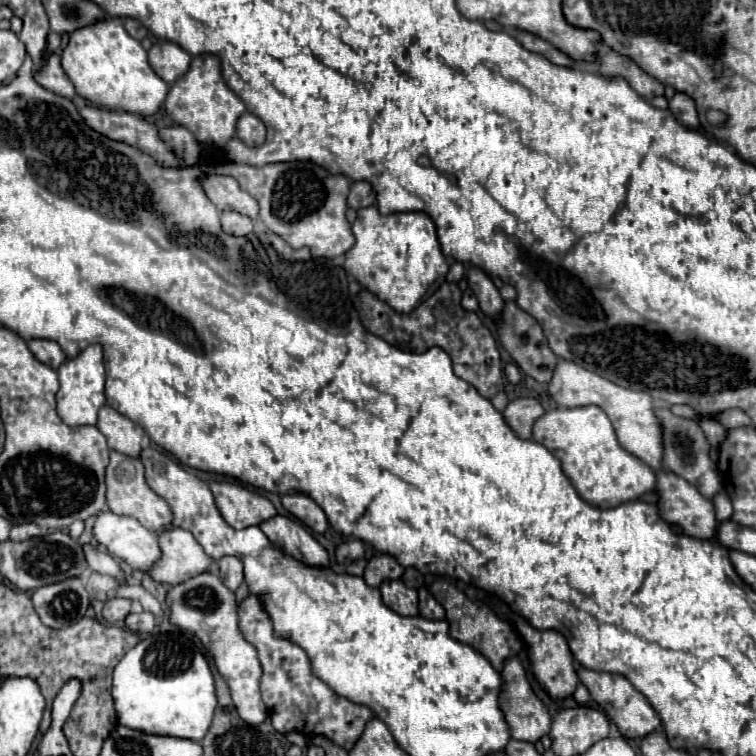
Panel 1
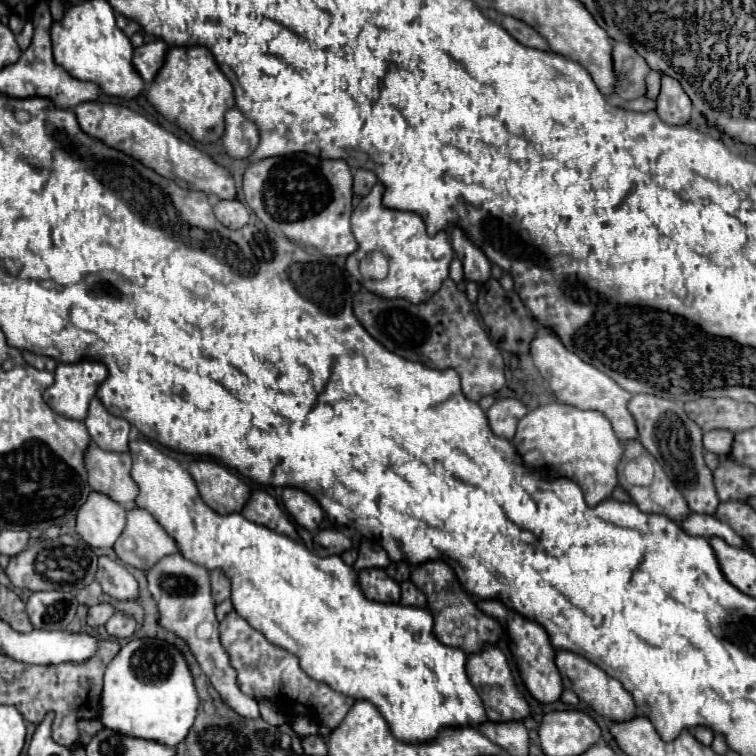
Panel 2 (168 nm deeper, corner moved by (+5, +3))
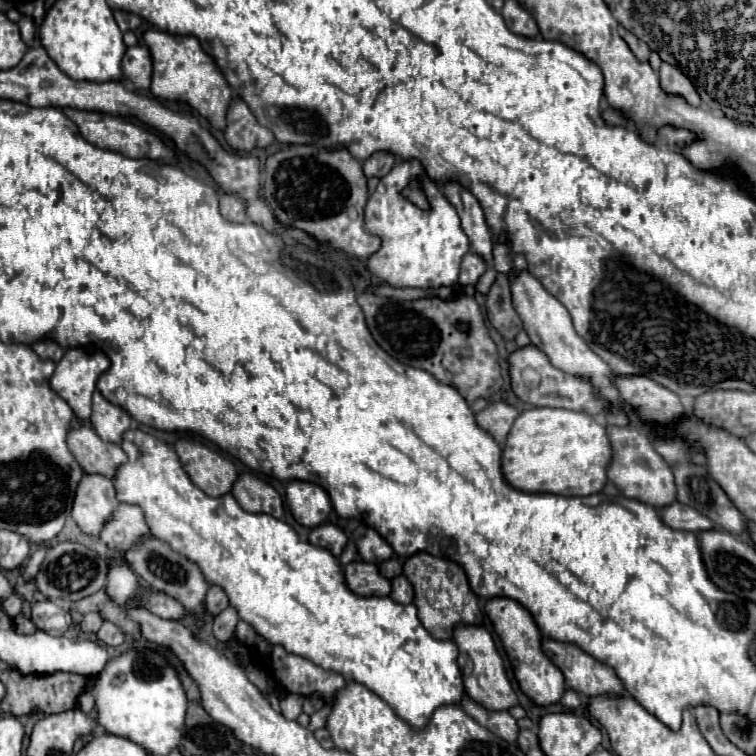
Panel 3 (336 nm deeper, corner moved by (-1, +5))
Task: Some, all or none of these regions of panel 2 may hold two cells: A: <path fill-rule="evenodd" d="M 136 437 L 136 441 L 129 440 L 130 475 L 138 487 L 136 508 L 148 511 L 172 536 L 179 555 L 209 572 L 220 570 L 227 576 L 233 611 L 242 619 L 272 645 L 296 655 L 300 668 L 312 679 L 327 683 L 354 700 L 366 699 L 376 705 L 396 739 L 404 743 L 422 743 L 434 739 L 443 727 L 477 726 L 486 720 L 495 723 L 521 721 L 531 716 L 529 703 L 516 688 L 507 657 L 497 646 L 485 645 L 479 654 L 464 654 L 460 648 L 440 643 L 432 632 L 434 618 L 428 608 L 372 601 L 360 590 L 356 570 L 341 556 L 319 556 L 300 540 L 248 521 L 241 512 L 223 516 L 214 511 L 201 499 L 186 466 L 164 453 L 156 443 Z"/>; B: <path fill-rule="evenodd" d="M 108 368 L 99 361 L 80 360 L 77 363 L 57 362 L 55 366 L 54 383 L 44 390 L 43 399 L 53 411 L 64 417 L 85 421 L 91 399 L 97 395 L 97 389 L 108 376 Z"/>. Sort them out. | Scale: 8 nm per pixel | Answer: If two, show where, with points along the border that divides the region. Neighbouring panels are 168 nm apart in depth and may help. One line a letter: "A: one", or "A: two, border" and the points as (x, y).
A: two, border (467, 654), (464, 666), (465, 674), (483, 705), (487, 719)
B: one

